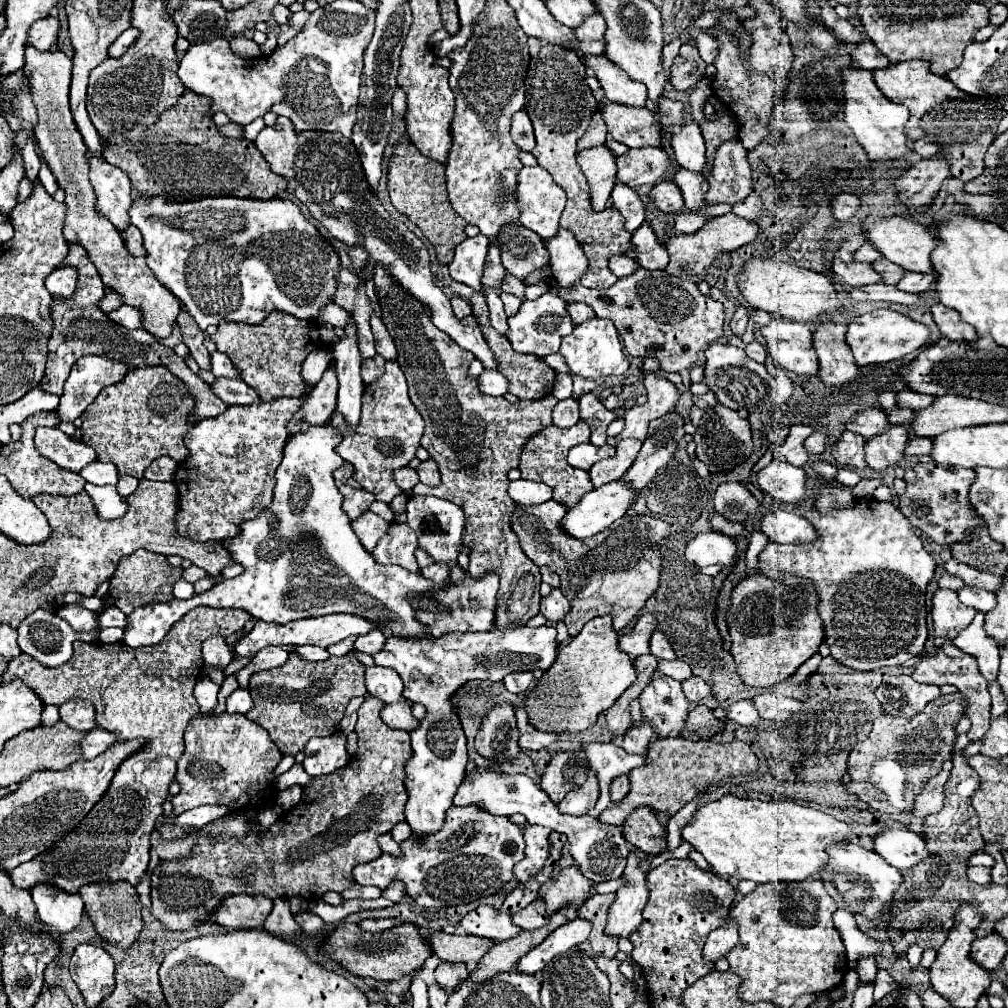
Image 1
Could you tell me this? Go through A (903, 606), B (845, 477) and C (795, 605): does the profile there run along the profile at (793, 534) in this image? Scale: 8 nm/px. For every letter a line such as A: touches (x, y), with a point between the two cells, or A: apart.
A: touches (803, 543)
B: apart
C: apart

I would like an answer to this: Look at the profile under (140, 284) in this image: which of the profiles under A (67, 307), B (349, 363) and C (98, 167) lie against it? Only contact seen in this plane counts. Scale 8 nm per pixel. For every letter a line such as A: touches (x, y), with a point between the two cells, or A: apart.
A: touches (92, 261)
B: apart
C: touches (94, 201)

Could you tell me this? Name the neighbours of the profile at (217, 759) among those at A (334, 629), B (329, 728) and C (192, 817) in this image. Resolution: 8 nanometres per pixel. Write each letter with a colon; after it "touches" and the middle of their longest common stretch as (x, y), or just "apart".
A: apart
B: touches (267, 732)
C: touches (205, 805)

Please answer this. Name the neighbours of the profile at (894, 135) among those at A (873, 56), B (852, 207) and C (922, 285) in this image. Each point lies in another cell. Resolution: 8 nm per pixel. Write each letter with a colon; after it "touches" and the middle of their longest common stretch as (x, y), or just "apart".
A: touches (861, 68)
B: apart
C: apart

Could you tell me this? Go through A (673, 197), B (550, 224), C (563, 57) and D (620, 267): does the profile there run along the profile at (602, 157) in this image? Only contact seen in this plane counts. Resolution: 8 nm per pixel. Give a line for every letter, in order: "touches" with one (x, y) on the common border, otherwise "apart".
A: apart
B: apart
C: touches (588, 185)
D: apart

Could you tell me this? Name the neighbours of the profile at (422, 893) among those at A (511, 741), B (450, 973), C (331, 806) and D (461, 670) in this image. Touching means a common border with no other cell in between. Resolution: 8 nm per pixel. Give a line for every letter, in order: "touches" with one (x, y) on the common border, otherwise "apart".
A: apart
B: apart
C: touches (360, 864)
D: touches (434, 832)

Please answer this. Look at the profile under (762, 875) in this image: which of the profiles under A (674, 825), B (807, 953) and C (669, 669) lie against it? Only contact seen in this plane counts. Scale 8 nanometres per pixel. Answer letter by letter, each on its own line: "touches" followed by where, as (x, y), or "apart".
A: touches (689, 823)
B: touches (788, 881)
C: apart

